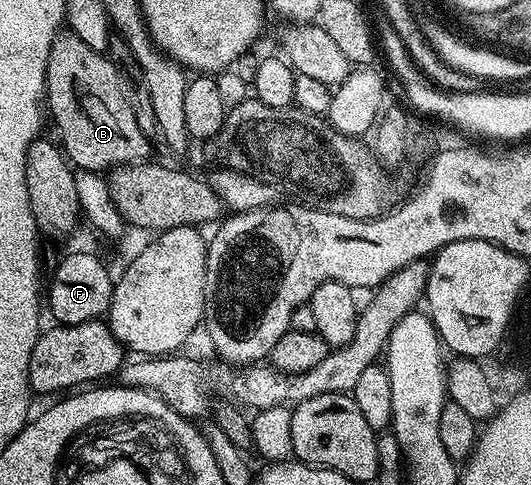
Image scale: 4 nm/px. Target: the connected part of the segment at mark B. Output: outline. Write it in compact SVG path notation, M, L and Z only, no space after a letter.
M68 30L57 35L47 58L47 112L57 123L59 143L74 169L105 174L121 165L148 161L151 156L149 140L125 93L121 72L109 58L106 53L91 50L83 38Z

